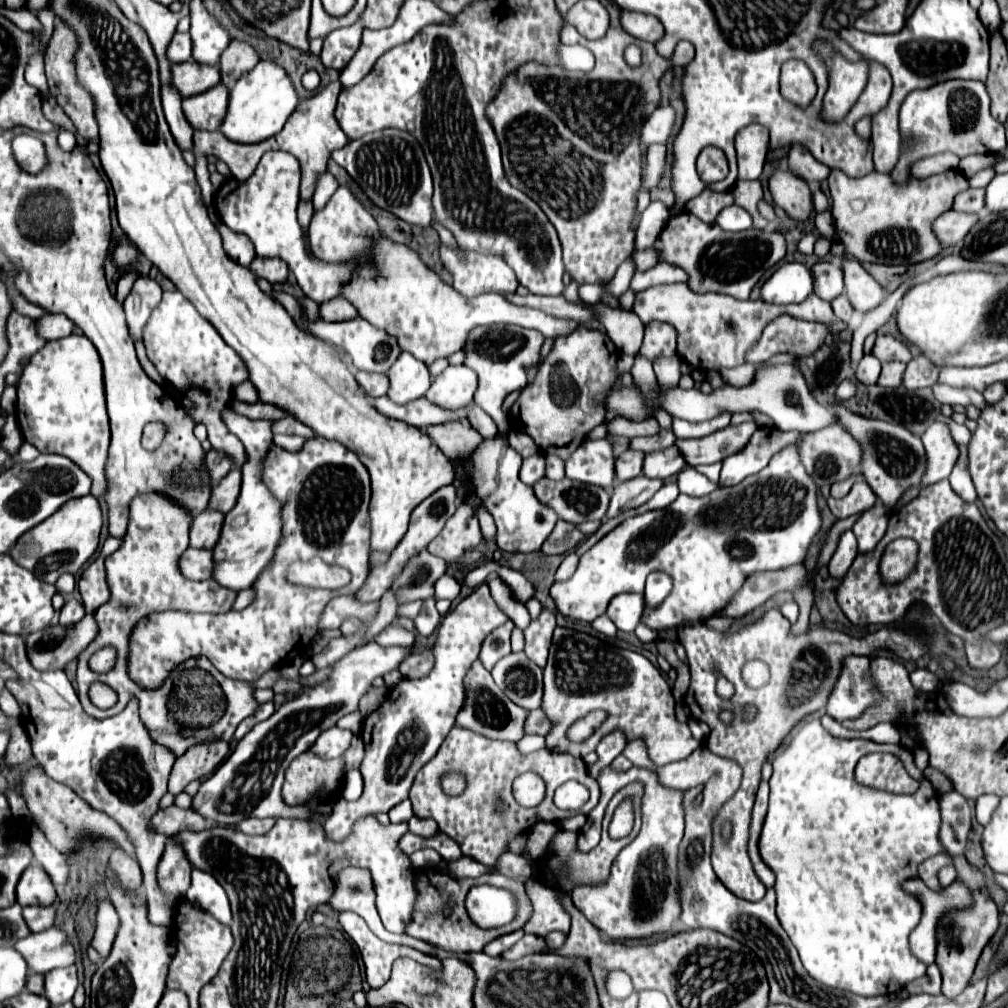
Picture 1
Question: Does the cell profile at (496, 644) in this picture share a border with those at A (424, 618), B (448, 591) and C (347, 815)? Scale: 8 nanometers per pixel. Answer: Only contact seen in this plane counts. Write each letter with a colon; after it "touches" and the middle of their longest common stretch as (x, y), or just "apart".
A: apart
B: apart
C: touches (489, 633)

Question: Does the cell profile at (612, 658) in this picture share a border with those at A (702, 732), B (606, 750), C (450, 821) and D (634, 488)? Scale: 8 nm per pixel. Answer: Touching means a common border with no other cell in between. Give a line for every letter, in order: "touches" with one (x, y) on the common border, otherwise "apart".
A: touches (693, 735)
B: touches (609, 732)
C: touches (573, 756)
D: apart

